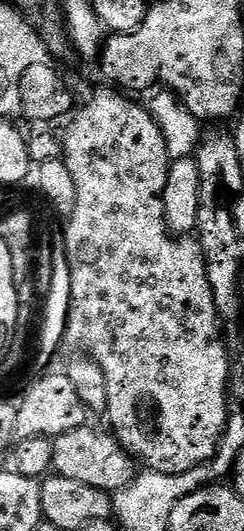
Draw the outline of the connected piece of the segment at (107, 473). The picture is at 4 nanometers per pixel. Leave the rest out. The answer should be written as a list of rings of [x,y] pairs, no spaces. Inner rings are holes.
[[[92,427],[66,431],[52,441],[55,476],[75,479],[77,483],[86,483],[86,487],[98,487],[103,493],[115,495],[138,476],[137,462],[120,445],[120,440],[111,432],[95,433]]]

